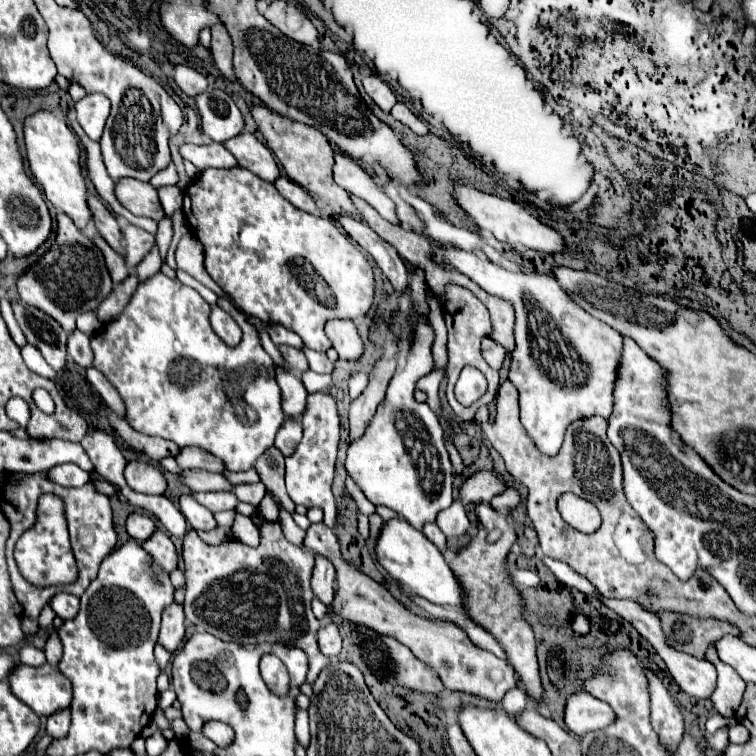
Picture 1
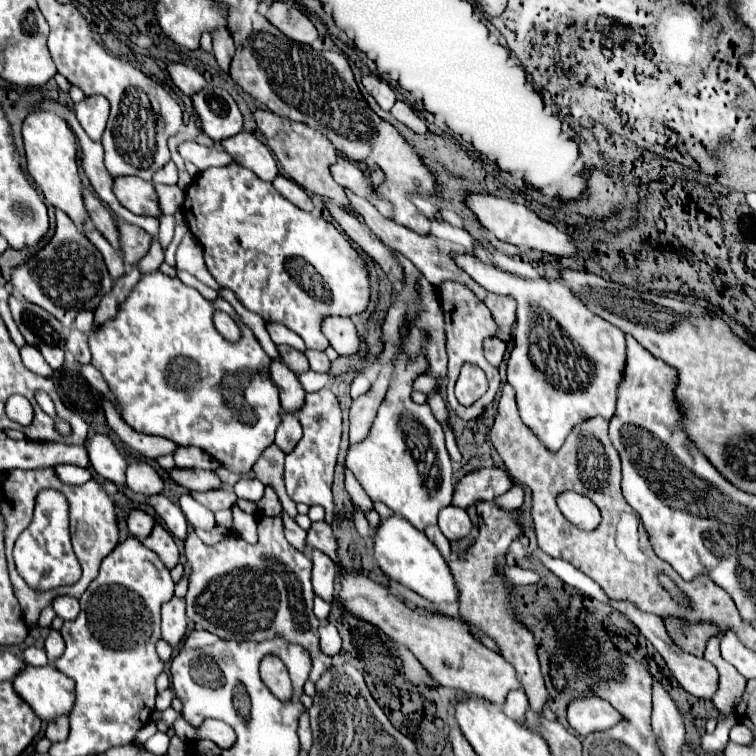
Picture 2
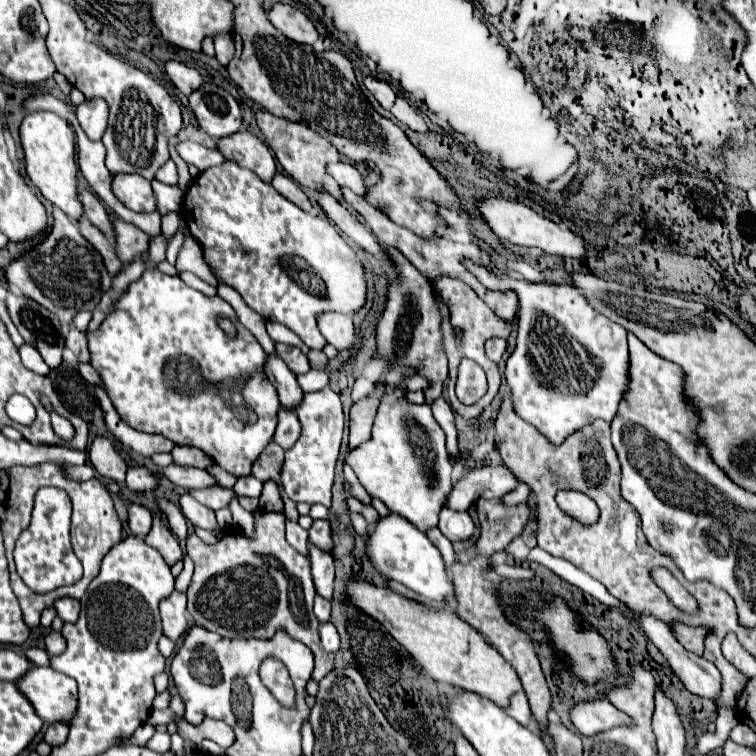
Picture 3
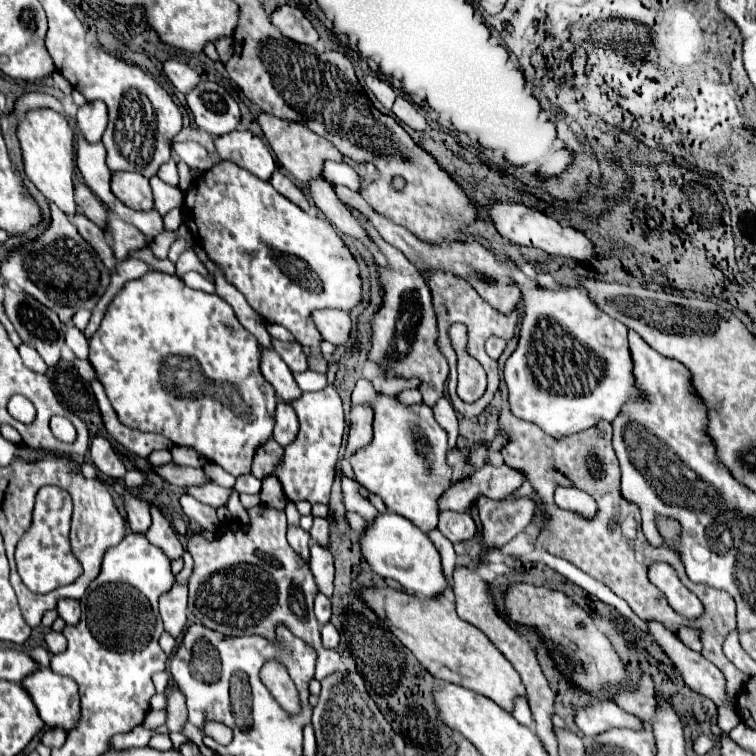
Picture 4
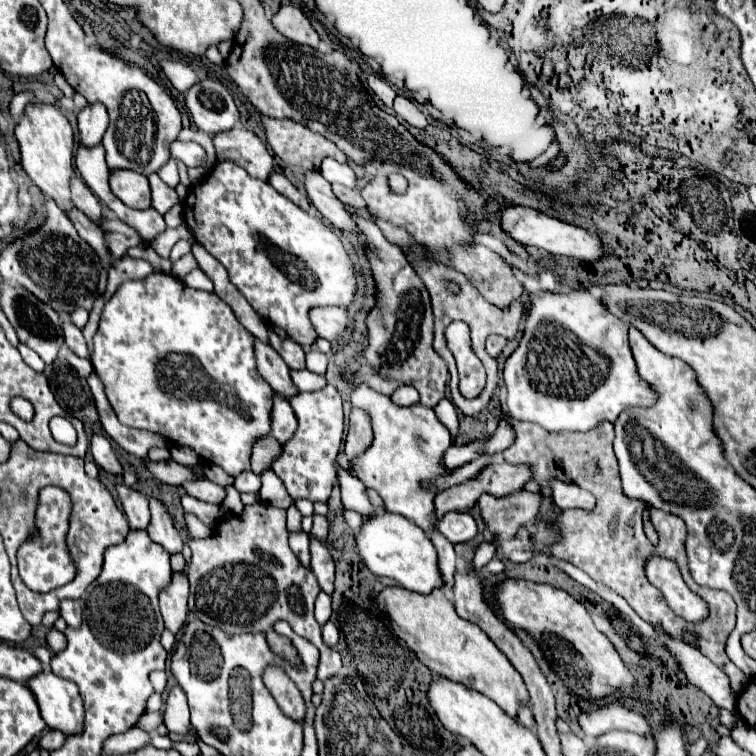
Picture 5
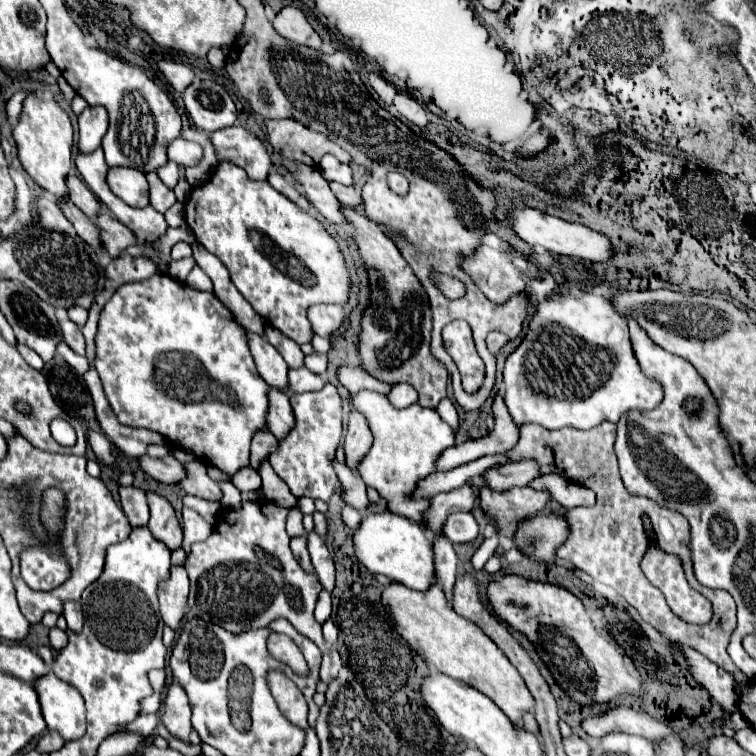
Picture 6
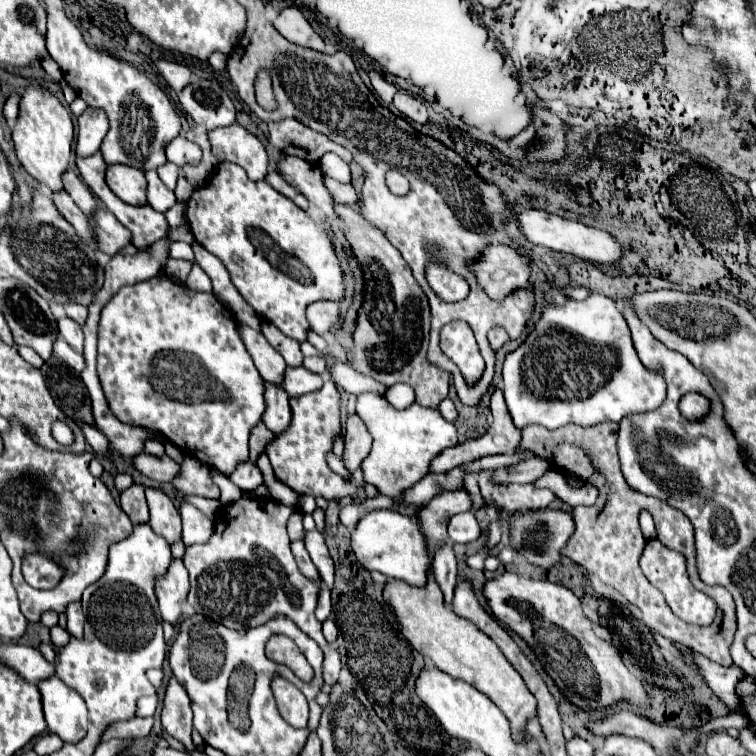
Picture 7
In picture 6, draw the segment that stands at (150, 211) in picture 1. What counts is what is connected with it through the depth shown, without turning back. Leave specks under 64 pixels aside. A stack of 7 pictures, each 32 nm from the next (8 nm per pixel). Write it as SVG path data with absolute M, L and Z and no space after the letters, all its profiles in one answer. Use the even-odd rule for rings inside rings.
M110 168L108 170L110 190L132 208L144 208L150 204L148 182L142 172L134 168Z

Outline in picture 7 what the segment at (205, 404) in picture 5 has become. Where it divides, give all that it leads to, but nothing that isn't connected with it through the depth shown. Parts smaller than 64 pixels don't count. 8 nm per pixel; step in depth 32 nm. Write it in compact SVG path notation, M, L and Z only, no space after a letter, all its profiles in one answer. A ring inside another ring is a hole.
M154 276L146 282L138 282L132 286L122 286L118 290L118 294L104 306L102 310L102 318L100 318L100 328L98 328L98 376L108 400L110 410L114 412L114 416L130 426L144 426L150 428L154 432L160 432L168 442L172 442L174 446L178 446L182 452L202 460L204 464L220 470L222 474L230 476L236 466L244 460L248 460L248 438L252 428L262 422L262 414L266 410L266 400L264 400L264 380L258 374L244 342L242 336L238 332L238 324L236 318L232 316L232 312L218 302L218 298L214 294L206 294L206 292L196 292L192 288L188 288L186 284L178 284L168 276Z

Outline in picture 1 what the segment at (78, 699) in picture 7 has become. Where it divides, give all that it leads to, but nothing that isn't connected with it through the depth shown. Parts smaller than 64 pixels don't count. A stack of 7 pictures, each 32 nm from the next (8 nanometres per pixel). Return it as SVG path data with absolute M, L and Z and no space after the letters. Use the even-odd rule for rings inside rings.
M18 662L8 676L8 684L12 694L28 704L38 716L52 716L56 708L66 708L72 702L68 678L50 664L32 668Z

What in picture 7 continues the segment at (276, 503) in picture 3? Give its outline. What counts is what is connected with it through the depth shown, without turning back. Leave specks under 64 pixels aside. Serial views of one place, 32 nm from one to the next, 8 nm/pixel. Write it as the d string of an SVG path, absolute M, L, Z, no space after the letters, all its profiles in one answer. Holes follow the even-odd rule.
M262 454L258 458L258 464L260 464L260 472L264 472L264 486L268 486L268 496L284 506L298 506L298 496L296 492L290 492L290 488L280 482L276 476L274 476L274 470L270 466L270 460L266 458L266 454Z

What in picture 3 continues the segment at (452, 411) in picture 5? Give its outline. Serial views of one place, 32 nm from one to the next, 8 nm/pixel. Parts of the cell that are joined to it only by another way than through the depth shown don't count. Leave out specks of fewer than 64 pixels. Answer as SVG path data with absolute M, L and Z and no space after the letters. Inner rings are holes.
M438 396L438 400L432 402L432 412L434 412L436 422L446 432L446 448L448 448L448 452L460 456L460 450L458 450L458 444L456 444L456 426L454 426L454 412L452 412L452 408L448 408L448 402Z

